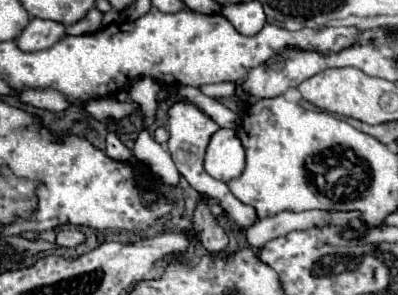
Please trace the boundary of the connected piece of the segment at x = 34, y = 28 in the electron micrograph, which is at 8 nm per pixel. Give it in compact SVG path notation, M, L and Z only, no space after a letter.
M32 18L24 32L18 36L16 44L20 50L46 50L52 42L58 42L64 36L64 24L52 20Z

